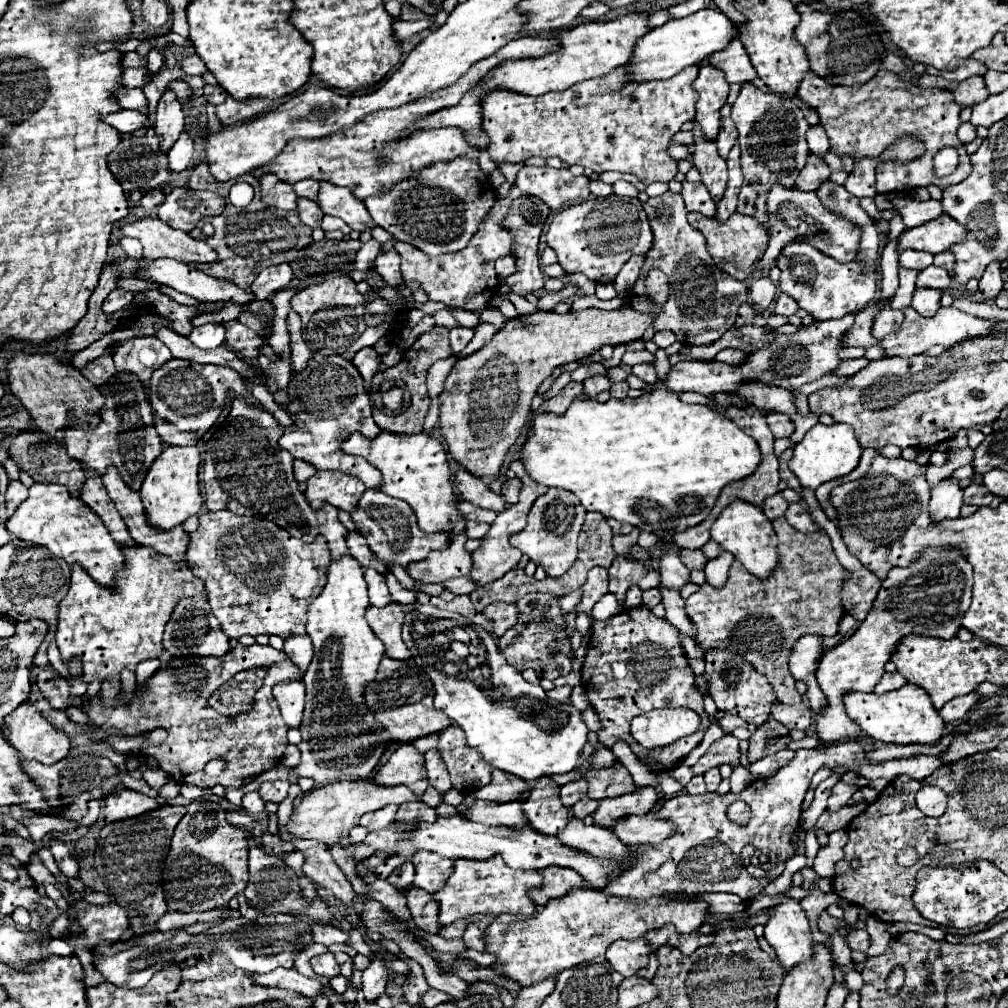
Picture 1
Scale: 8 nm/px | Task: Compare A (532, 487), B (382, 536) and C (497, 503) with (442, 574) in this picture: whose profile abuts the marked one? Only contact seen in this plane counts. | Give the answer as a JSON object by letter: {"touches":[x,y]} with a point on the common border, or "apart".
{"A":{"touches":[471,564]},"B":{"touches":[429,554]},"C":"apart"}

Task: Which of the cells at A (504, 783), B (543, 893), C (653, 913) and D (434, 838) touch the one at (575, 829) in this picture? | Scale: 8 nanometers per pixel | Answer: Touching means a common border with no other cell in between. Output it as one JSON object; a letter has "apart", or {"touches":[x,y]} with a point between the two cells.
{"A":"apart","B":"apart","C":"apart","D":{"touches":[590,853]}}

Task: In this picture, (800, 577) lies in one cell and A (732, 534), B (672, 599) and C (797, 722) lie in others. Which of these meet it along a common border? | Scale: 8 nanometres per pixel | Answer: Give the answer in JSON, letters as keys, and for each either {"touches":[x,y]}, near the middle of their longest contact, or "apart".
{"A":{"touches":[778,556]},"B":{"touches":[689,618]},"C":{"touches":[792,704]}}

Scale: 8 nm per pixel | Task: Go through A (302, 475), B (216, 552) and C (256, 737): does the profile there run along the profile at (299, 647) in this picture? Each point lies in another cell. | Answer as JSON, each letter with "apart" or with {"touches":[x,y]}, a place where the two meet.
{"A":"apart","B":{"touches":[295,635]},"C":{"touches":[292,662]}}

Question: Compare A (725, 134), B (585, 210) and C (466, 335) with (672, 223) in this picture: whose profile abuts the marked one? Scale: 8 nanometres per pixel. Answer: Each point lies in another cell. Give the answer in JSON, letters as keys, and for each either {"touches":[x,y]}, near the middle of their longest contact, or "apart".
{"A":"apart","B":{"touches":[650,228]},"C":"apart"}

